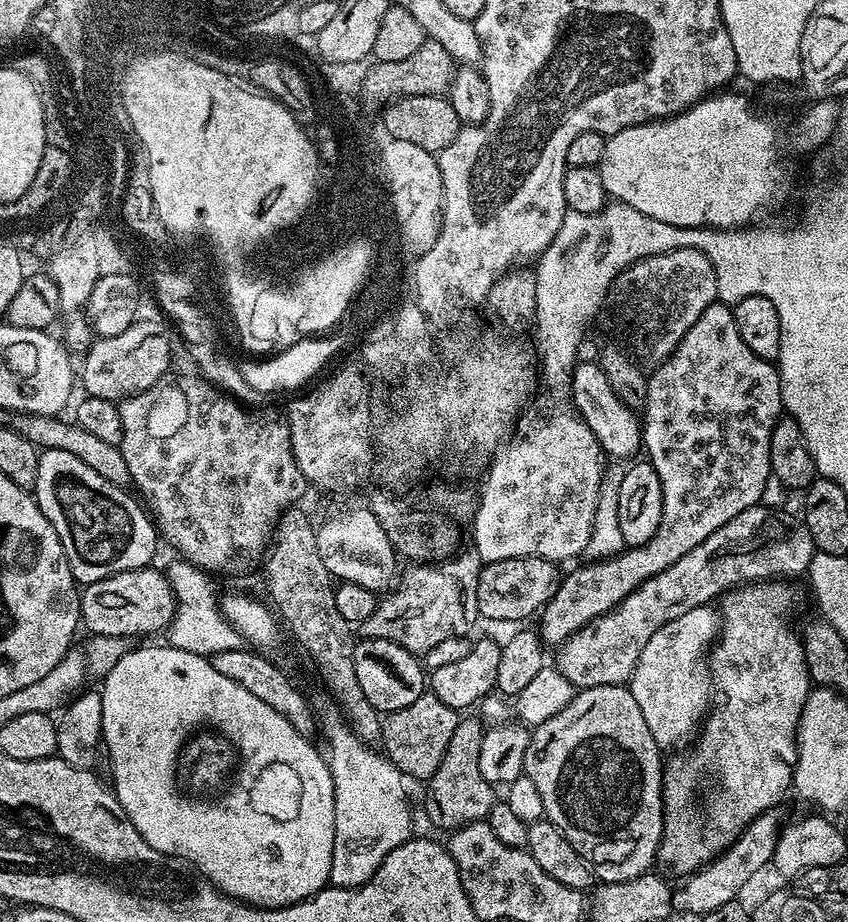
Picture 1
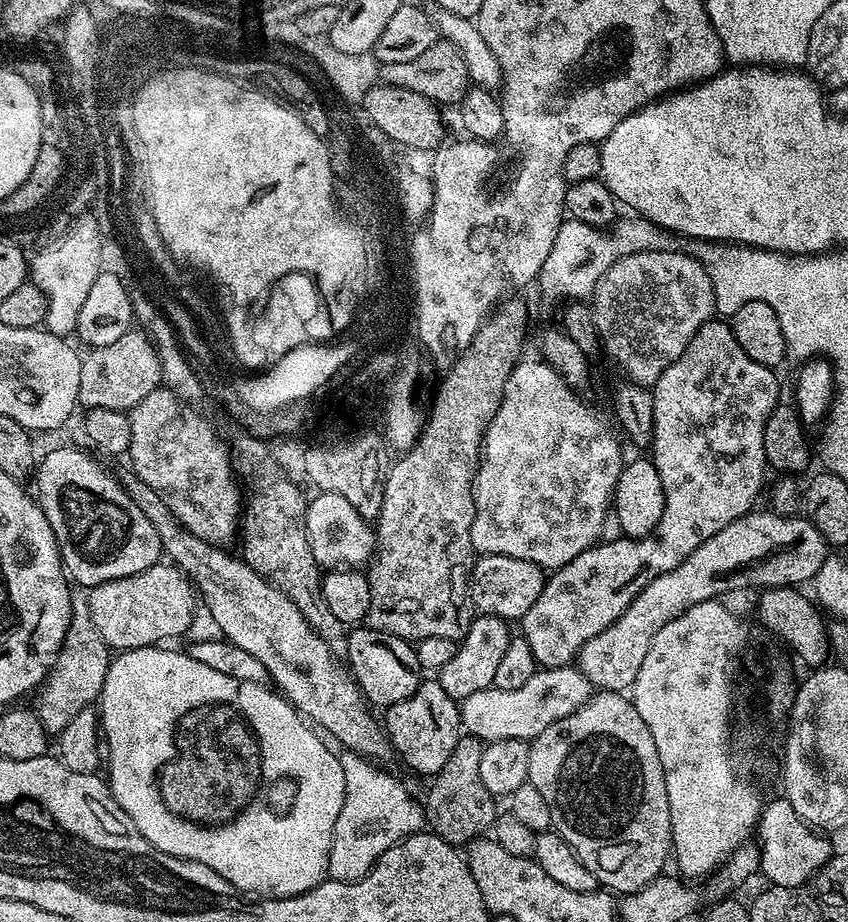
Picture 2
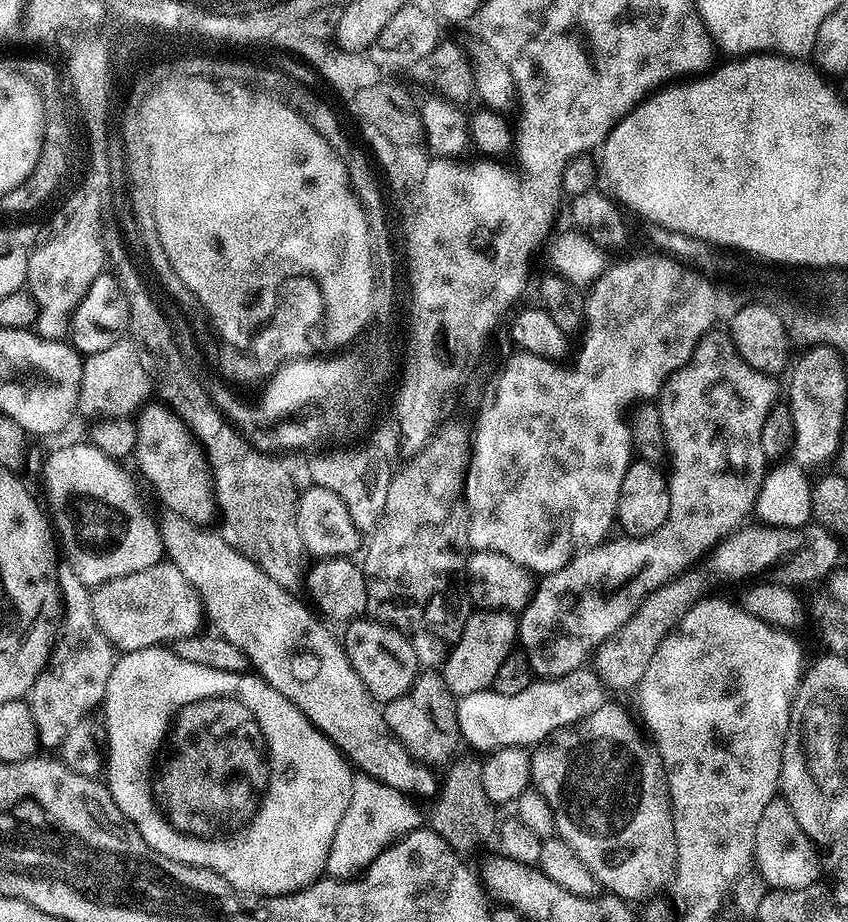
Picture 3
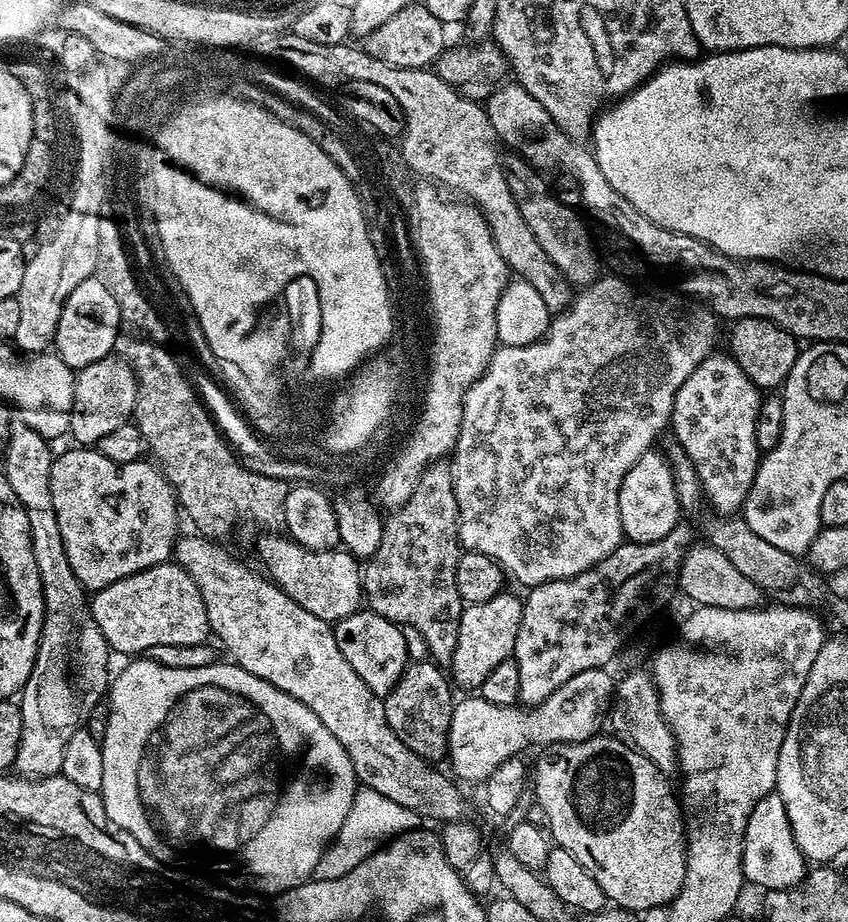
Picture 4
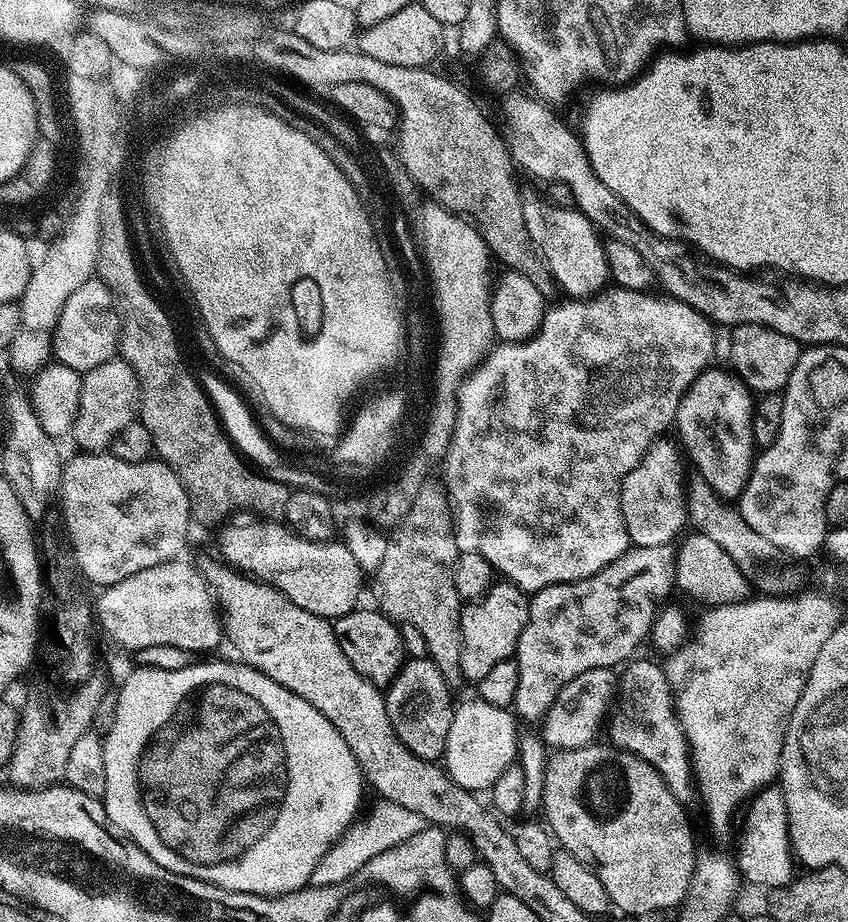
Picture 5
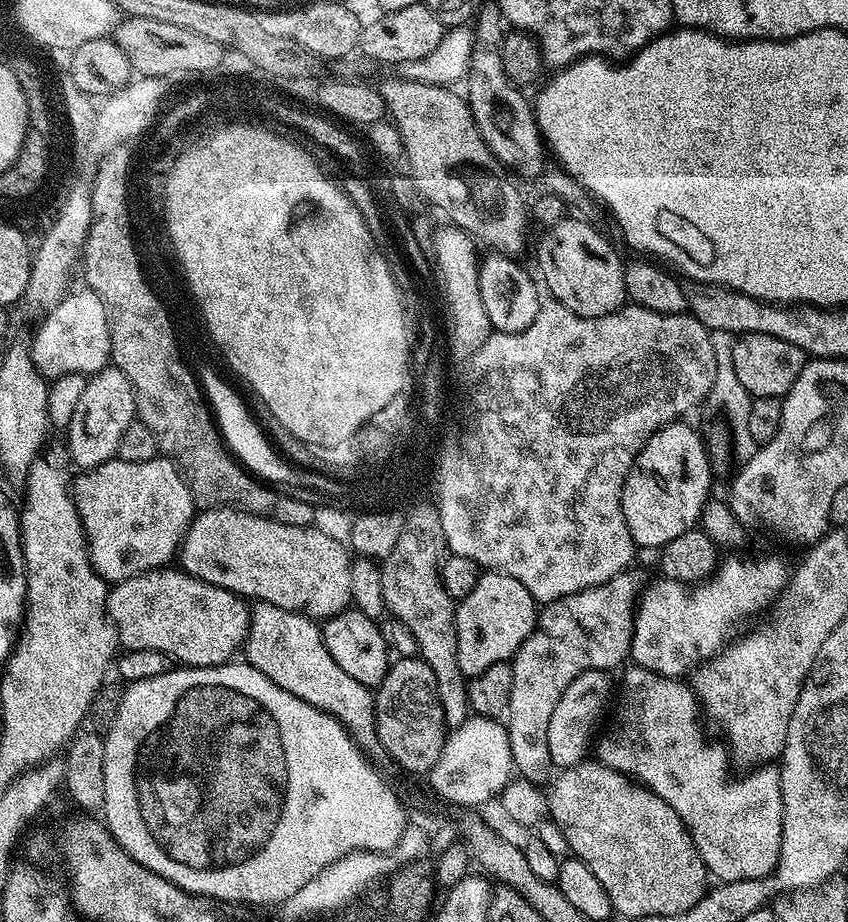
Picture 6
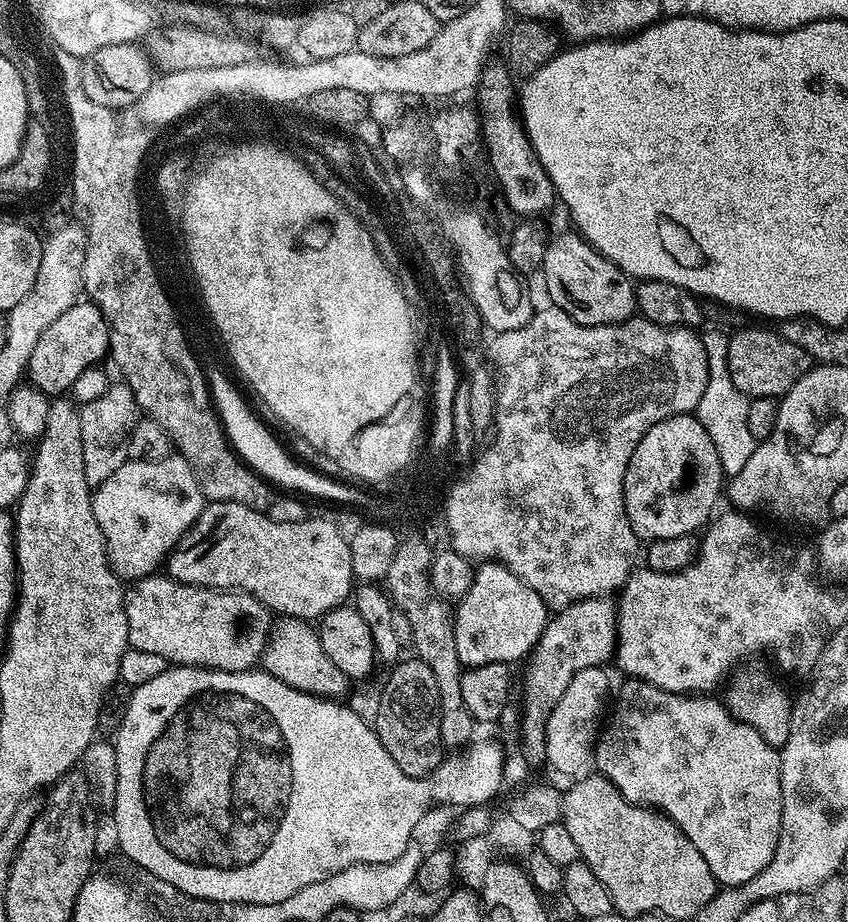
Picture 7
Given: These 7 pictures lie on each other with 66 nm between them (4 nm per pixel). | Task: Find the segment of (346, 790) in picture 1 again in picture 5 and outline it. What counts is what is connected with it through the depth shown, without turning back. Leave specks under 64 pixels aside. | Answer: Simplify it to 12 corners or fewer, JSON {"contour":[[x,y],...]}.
{"contour":[[377,805],[314,866],[311,887],[348,880],[428,820],[406,806]]}

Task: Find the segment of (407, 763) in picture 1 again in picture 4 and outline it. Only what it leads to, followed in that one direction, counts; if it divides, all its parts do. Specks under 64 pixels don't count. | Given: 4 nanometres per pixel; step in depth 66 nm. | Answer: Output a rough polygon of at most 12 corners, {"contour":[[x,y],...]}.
{"contour":[[412,662],[383,697],[414,754],[448,756],[454,699],[432,662]]}

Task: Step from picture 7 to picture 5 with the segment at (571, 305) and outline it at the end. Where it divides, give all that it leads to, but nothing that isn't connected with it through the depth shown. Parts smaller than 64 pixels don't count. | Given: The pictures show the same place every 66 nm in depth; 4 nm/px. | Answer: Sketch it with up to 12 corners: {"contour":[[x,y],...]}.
{"contour":[[525,199],[526,230],[565,297],[609,287],[610,253],[576,208]]}

